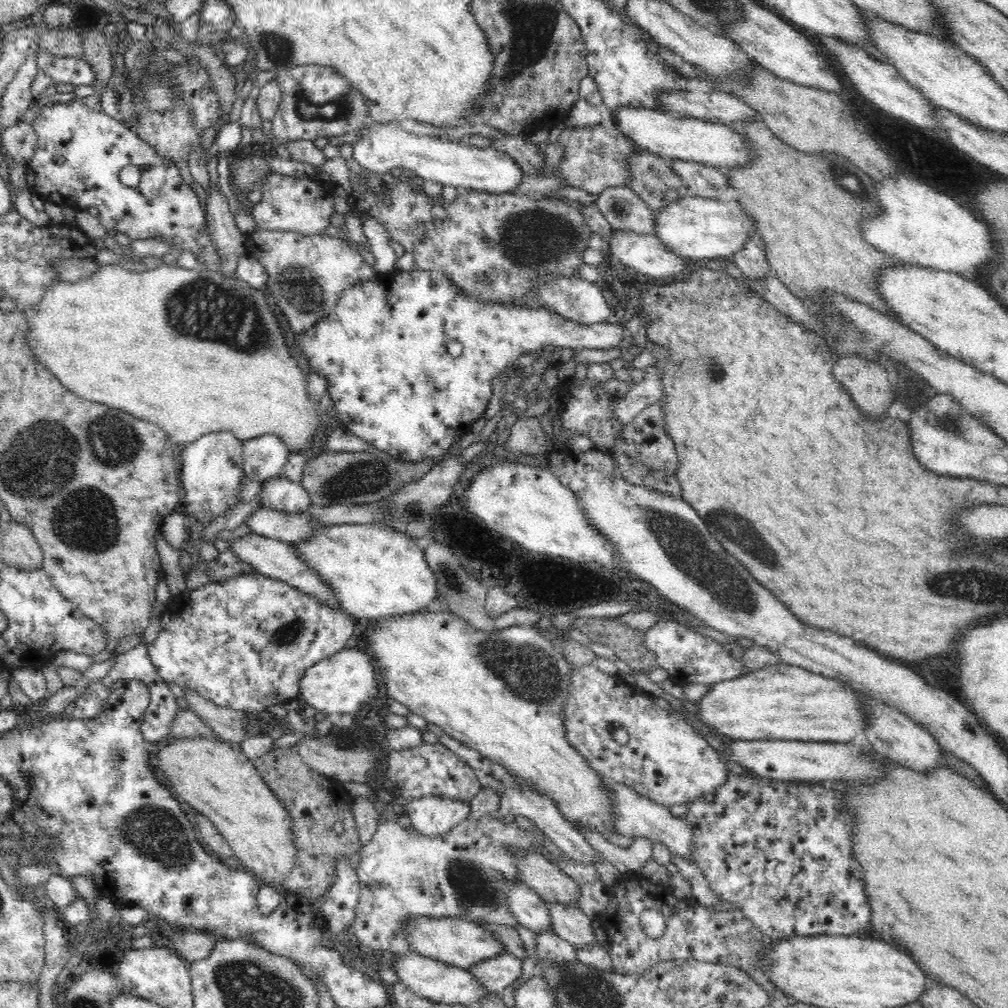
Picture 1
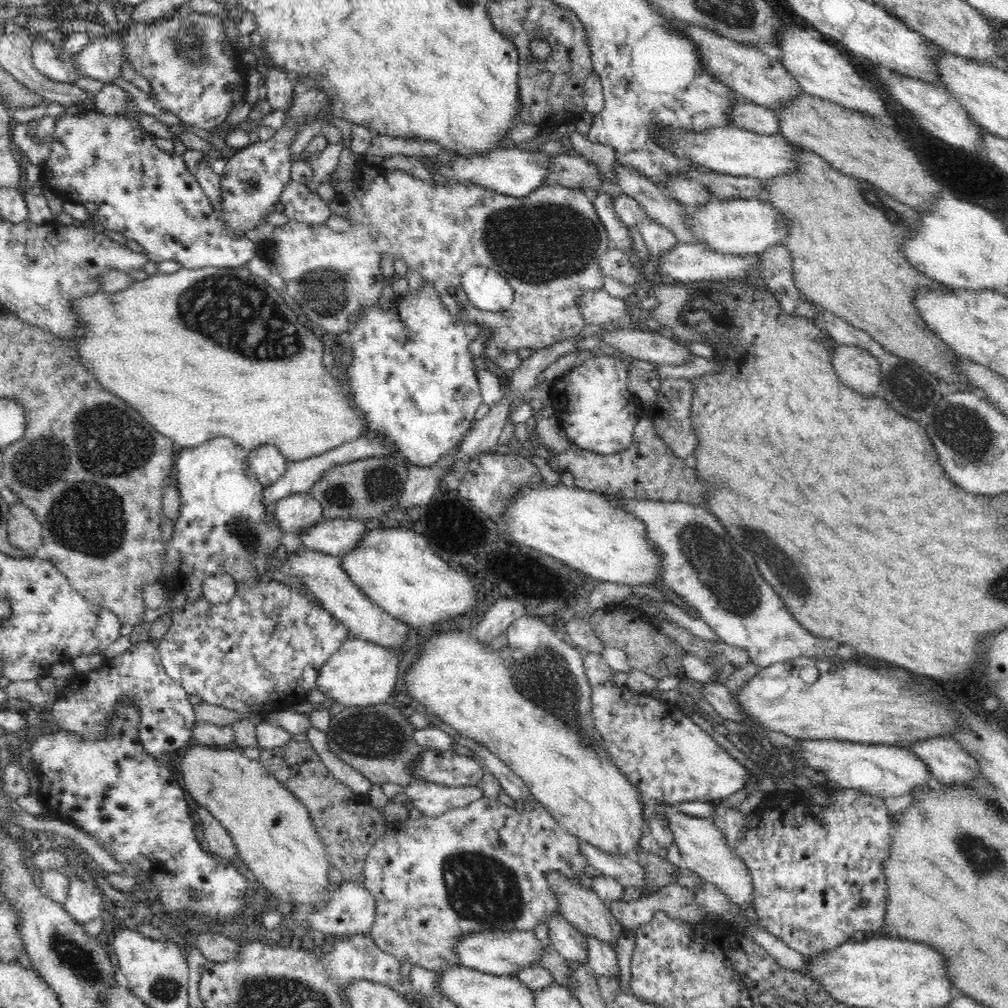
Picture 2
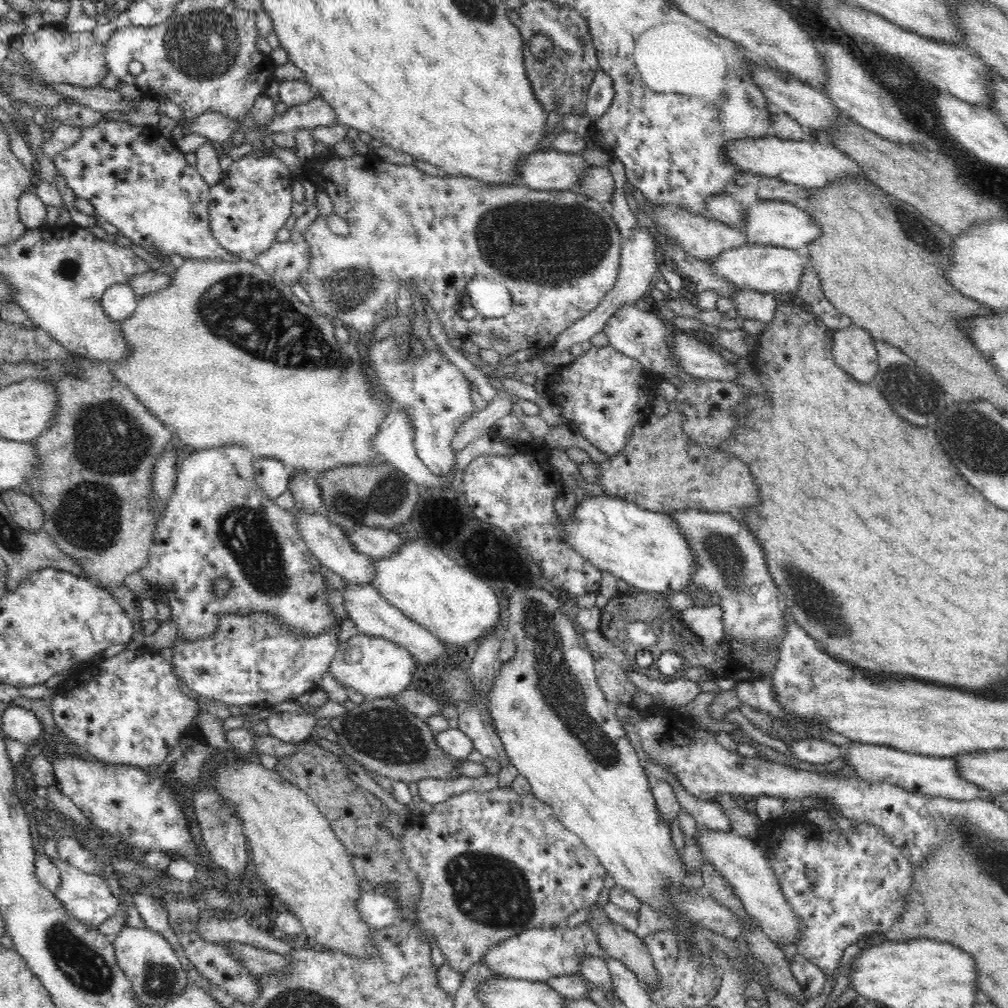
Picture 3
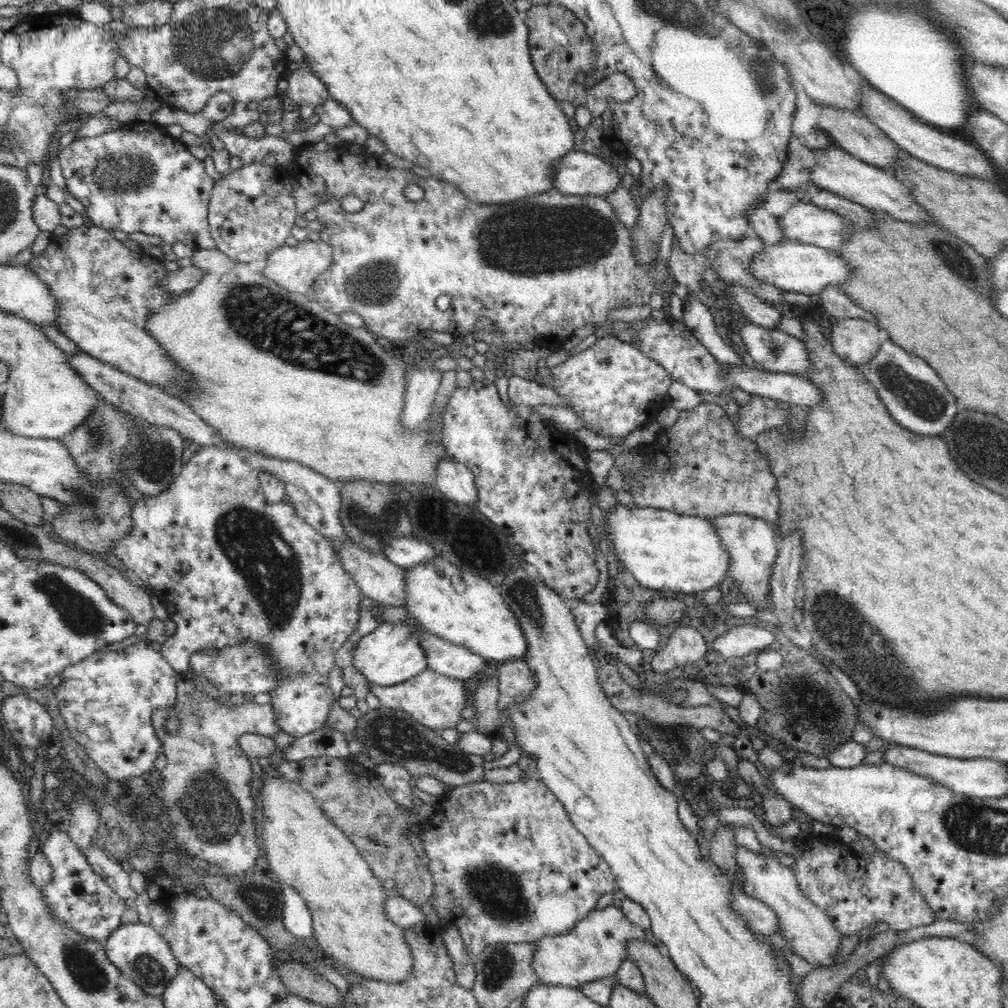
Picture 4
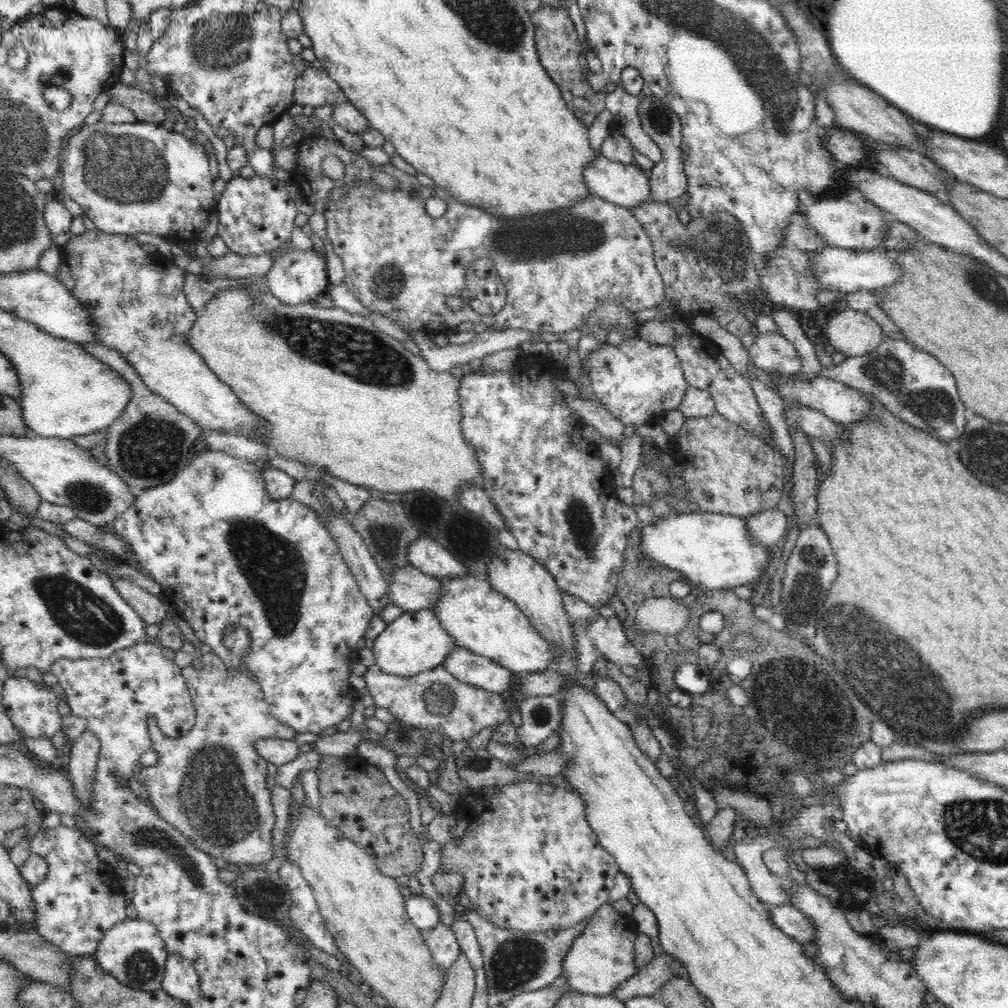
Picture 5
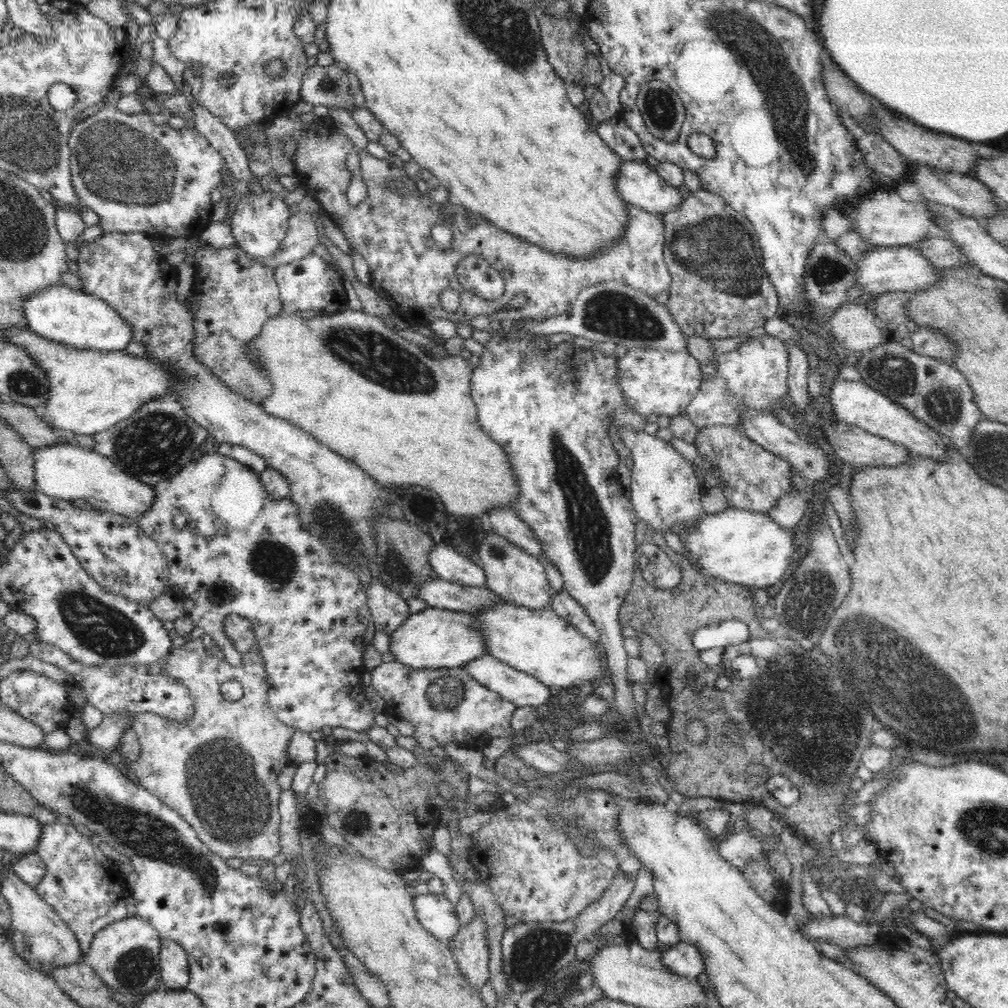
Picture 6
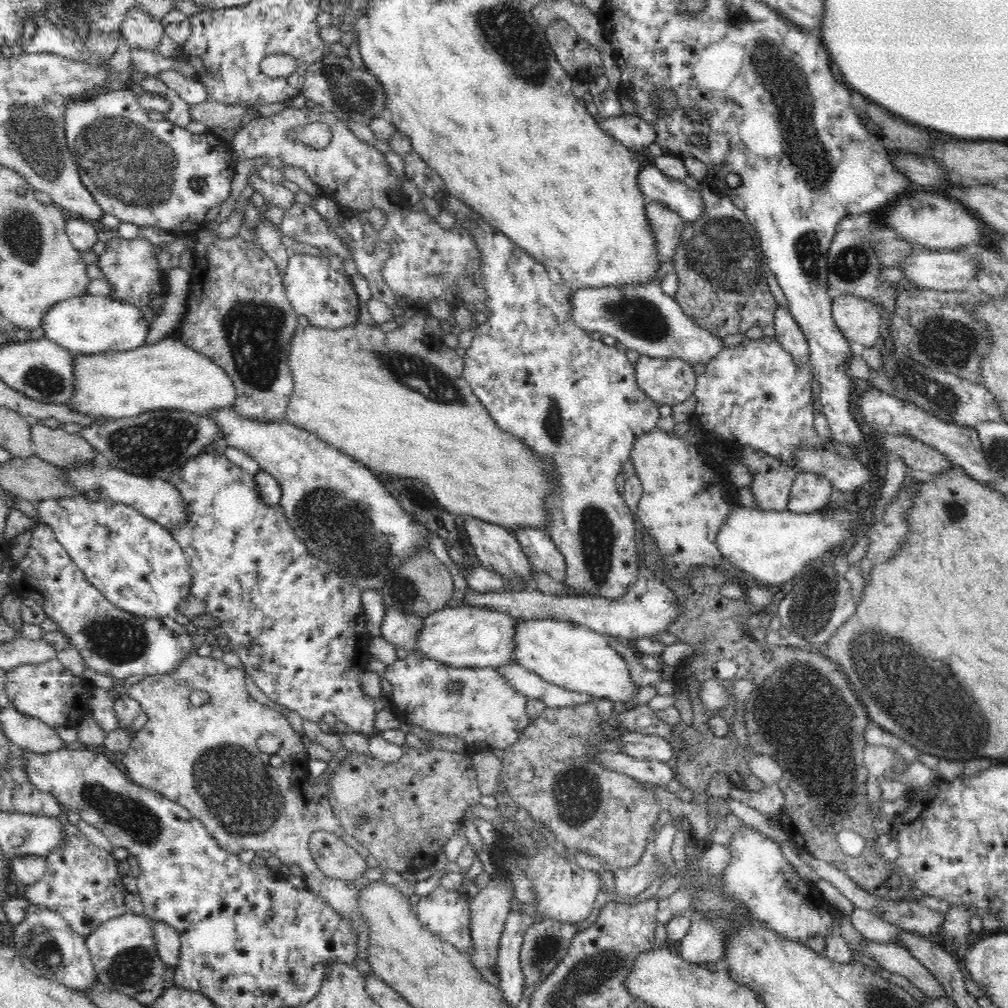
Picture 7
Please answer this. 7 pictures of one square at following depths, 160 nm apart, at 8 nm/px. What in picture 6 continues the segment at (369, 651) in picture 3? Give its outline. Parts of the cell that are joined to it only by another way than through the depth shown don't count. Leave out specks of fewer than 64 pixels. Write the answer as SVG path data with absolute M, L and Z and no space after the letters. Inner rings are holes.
M426 608L418 614L408 617L391 635L389 635L389 652L394 654L396 662L412 667L412 669L420 671L426 668L460 668L464 664L468 664L469 660L486 655L485 640L483 634L475 628L474 614L468 614L459 611Z

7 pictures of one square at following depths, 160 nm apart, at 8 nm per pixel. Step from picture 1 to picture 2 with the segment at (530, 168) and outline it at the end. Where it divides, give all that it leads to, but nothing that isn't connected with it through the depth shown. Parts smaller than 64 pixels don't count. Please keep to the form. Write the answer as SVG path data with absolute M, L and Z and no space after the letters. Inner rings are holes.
M560 153L551 157L551 167L543 182L544 187L559 184L562 187L580 190L593 202L599 195L599 188L604 182L599 167L586 157Z

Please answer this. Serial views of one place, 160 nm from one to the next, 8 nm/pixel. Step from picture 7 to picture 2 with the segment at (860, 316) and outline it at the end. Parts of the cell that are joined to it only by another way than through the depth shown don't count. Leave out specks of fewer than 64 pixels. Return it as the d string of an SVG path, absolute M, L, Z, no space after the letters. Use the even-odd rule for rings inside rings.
M842 344L834 349L833 367L846 386L870 398L880 390L880 361L859 346Z

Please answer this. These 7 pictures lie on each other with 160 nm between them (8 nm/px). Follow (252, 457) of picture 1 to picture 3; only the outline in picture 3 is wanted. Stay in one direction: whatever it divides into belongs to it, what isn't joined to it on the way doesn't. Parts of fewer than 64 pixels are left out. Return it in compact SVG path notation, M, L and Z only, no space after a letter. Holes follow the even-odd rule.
M262 457L253 462L255 481L268 498L274 500L286 492L289 486L289 468L278 459Z

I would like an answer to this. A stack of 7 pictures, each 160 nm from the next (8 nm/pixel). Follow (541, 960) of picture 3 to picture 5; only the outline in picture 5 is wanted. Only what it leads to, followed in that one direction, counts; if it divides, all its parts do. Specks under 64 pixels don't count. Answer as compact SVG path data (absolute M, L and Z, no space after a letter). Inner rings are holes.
M611 902L597 908L562 959L561 974L566 978L567 986L584 994L612 994L621 982L632 977L638 970L633 957L636 938L637 926L631 916L616 911Z

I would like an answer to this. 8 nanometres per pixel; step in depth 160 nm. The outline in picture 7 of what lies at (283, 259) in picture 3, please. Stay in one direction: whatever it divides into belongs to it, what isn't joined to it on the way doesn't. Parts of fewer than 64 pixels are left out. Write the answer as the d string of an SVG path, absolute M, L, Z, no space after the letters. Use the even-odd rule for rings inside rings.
M290 252L289 261L283 272L285 293L298 315L306 316L317 328L338 330L354 324L359 317L358 295L350 277L330 269L328 256L312 258L306 254Z

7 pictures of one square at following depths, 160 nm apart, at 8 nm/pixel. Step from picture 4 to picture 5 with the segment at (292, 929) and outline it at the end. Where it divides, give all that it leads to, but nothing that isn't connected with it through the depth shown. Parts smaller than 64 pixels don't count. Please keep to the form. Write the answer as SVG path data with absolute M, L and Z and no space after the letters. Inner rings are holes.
M287 854L284 855L284 861L279 868L280 878L290 889L292 904L289 910L289 917L292 924L298 928L299 932L304 934L312 944L328 954L333 954L348 968L351 977L361 983L361 979L355 968L346 960L346 957L338 950L333 936L328 934L327 926L320 914L313 890L308 882L303 879L300 868L297 864L287 860Z

